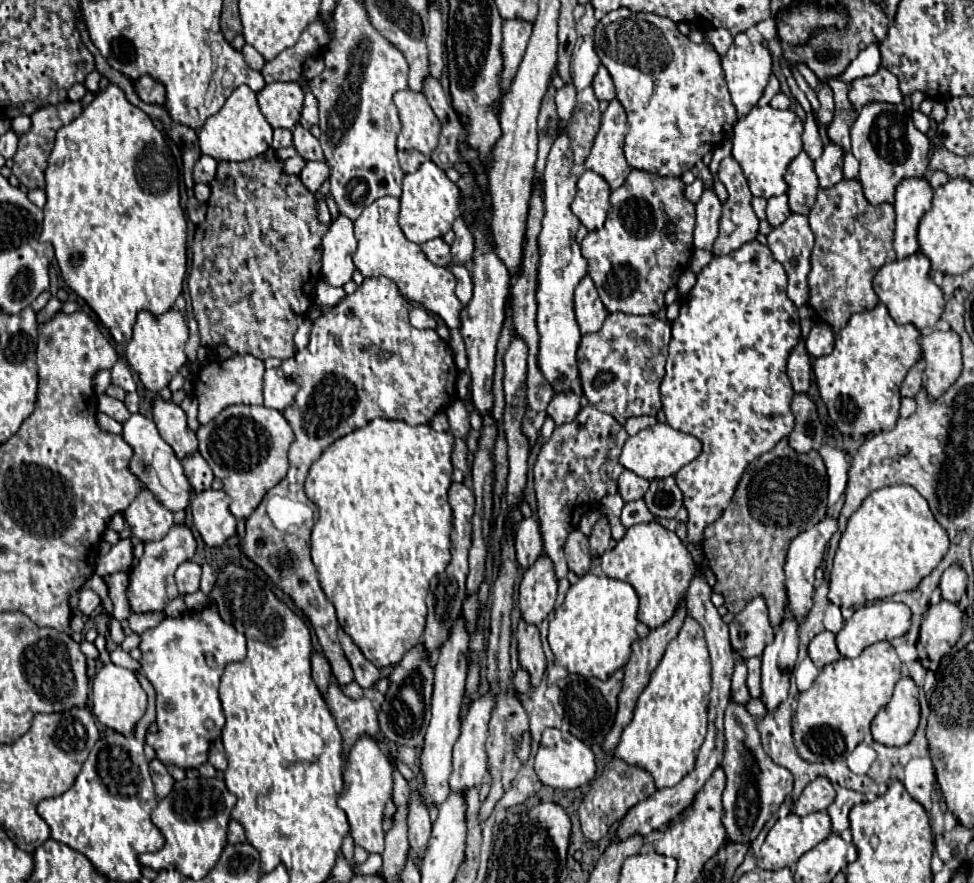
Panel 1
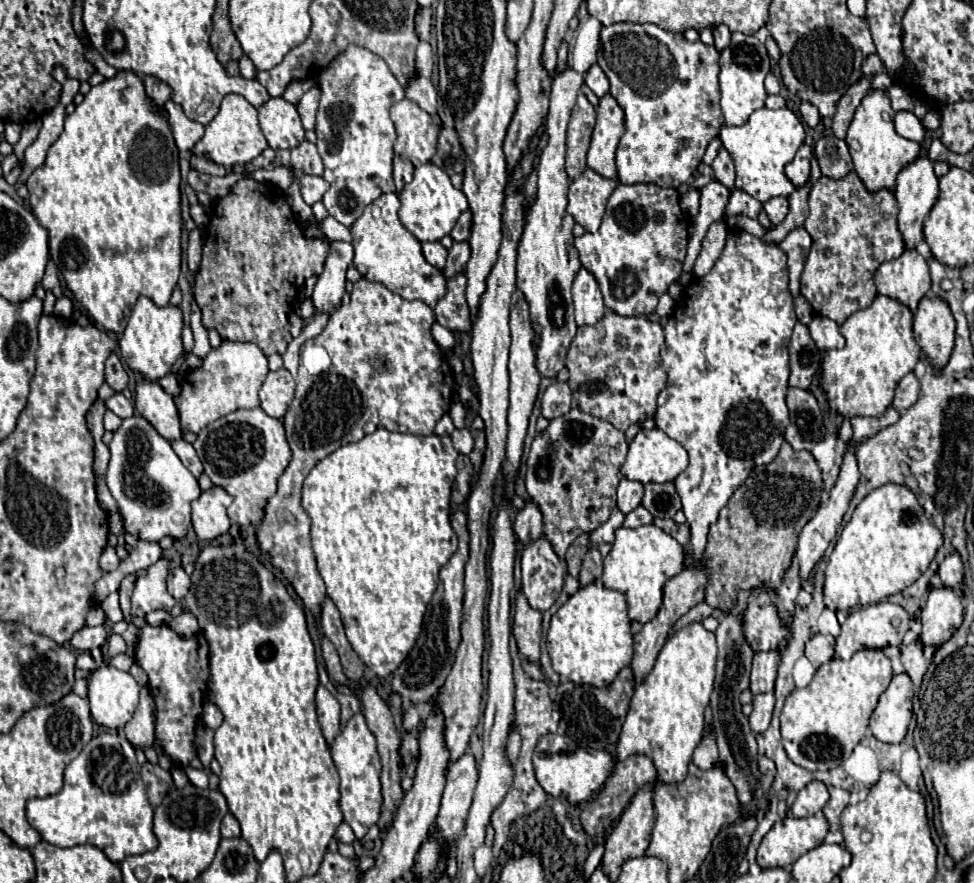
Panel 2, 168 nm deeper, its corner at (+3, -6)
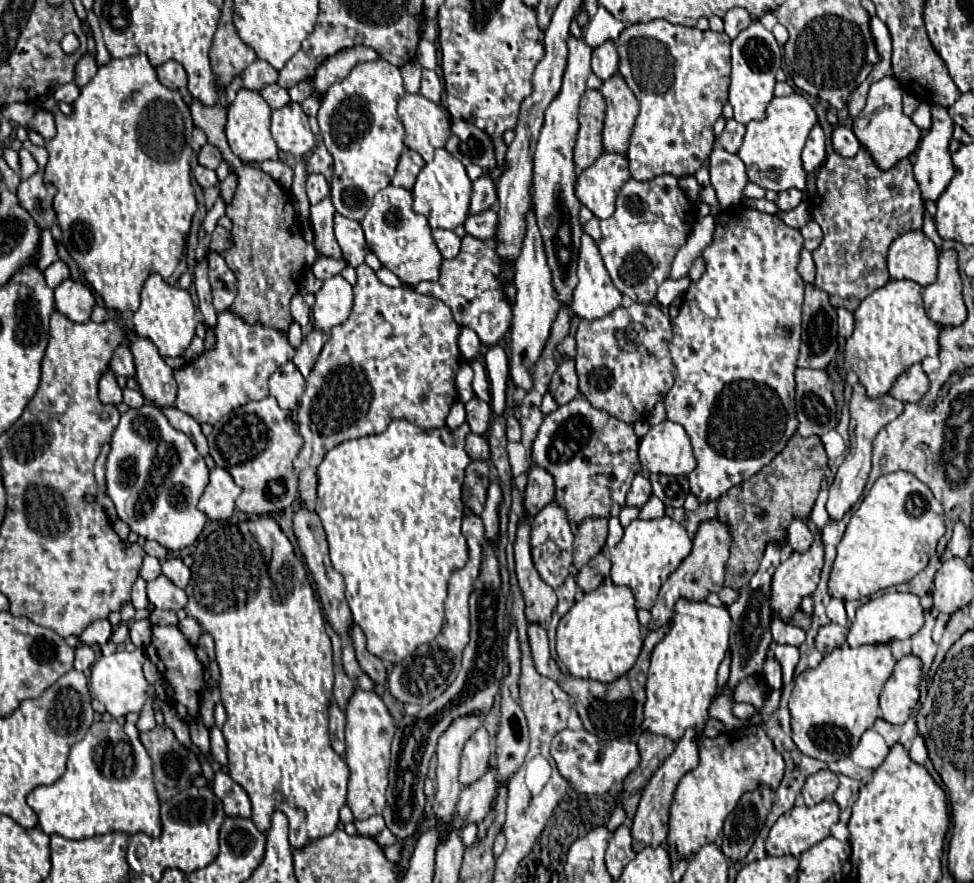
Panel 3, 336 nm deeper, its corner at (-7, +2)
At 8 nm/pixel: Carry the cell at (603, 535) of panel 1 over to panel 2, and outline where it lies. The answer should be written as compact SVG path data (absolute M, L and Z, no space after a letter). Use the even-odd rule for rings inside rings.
M590 548L588 554L584 556L578 582L580 582L580 586L588 586L600 576L602 576L602 556L600 556L598 548Z

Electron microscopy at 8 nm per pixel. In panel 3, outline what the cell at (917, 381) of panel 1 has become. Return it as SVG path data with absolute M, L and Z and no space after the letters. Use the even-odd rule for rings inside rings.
M912 364L904 374L898 376L890 394L900 402L918 402L930 388L930 380L920 364Z

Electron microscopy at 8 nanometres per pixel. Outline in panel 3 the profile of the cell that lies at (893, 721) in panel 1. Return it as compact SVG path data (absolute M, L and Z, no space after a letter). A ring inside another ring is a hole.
M906 656L896 662L892 676L884 684L884 690L880 694L880 708L882 708L882 718L888 724L900 726L908 720L912 708L916 706L920 698L920 672L922 672L922 662L918 656Z

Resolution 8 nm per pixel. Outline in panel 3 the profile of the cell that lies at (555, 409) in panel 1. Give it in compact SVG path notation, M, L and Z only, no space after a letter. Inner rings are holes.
M564 360L550 380L550 394L562 406L578 396L578 376L574 370L574 360Z

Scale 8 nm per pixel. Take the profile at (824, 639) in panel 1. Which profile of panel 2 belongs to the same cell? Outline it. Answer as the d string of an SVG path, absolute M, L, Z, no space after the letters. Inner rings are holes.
M816 634L806 644L806 658L814 664L814 668L820 668L834 656L834 636L830 634Z

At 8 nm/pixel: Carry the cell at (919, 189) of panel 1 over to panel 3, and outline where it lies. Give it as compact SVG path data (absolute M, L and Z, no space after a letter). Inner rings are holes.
M932 106L932 128L926 132L926 136L920 140L914 152L914 178L920 186L924 204L936 202L942 196L942 192L948 188L950 180L954 178L954 166L948 152L948 144L952 140L952 128L954 128L954 122L948 116L948 110L944 106Z

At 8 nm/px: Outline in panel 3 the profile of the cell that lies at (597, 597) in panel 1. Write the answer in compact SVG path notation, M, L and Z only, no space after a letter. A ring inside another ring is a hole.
M606 578L596 590L584 594L582 600L578 600L570 612L566 612L566 616L562 616L556 634L556 652L572 676L614 682L634 666L642 650L640 628L634 594L630 588L616 586L610 578Z

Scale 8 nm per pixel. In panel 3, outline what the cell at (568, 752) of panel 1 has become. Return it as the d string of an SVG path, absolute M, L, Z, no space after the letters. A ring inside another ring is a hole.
M562 730L552 738L550 754L558 766L562 778L566 778L578 794L606 794L614 784L622 782L640 762L636 744L612 740L610 746L602 746L598 736L586 730Z

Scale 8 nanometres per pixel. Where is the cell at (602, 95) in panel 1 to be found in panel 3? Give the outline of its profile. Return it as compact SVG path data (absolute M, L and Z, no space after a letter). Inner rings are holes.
M612 40L592 52L592 70L600 80L610 80L618 72L618 54Z

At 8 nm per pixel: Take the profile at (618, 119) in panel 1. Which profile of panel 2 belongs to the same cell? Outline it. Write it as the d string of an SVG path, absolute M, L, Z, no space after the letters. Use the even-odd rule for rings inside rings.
M604 94L596 106L596 126L592 132L592 144L588 150L588 166L606 178L616 178L616 146L624 134L624 110L610 94Z

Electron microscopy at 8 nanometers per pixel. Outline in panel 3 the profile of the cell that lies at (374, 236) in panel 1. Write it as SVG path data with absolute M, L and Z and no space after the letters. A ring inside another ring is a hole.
M386 186L374 196L374 204L362 220L368 248L378 256L382 266L392 270L402 284L420 284L424 280L436 282L440 276L442 256L432 240L428 220L412 210L412 192L406 188Z

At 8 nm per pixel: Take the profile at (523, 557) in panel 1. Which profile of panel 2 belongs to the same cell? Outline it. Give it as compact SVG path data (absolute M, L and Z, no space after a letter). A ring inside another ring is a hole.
M528 500L514 516L514 532L522 544L528 544L542 534L542 512L536 502Z

